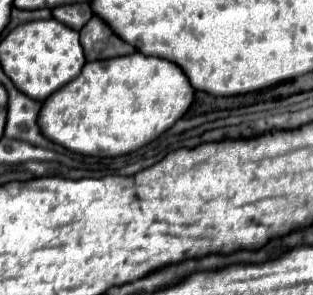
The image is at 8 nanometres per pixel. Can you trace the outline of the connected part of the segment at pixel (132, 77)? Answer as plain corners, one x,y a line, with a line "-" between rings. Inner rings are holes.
139,52
107,62
113,64
87,62
65,90
57,90
49,102
41,104
37,124
45,138
85,156
123,156
171,128
193,102
187,76
173,62

